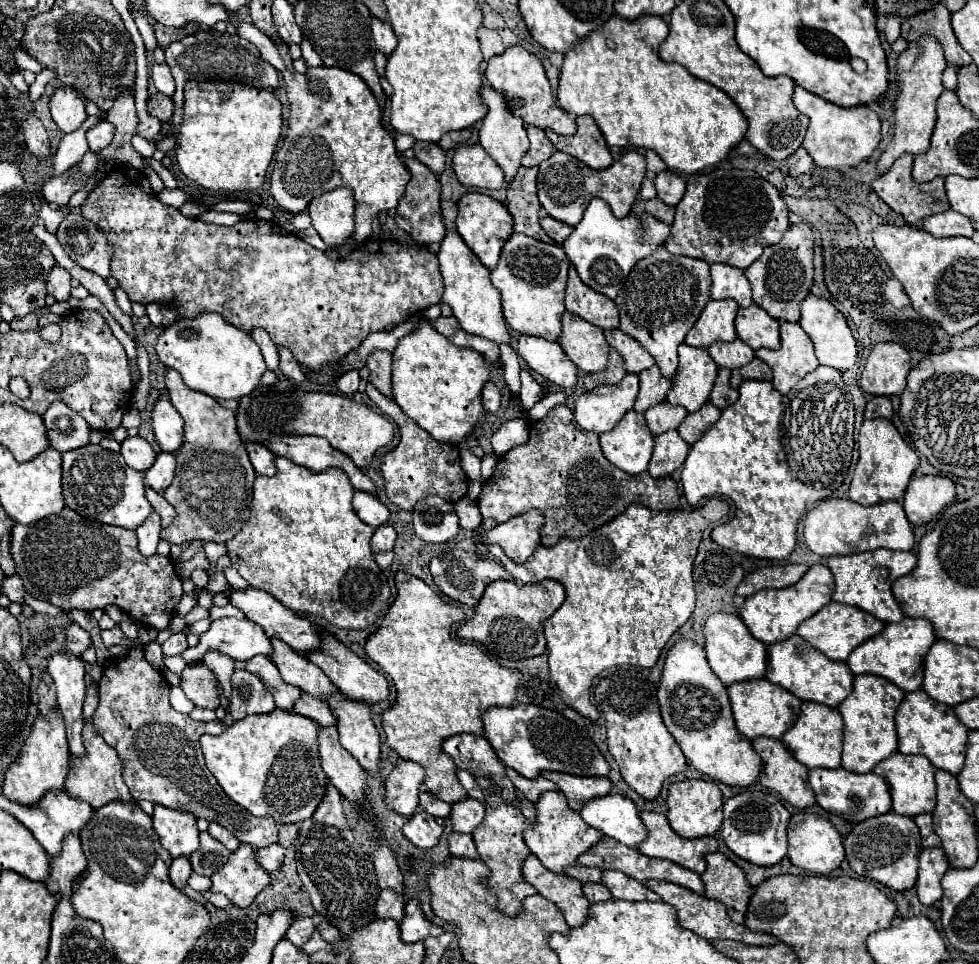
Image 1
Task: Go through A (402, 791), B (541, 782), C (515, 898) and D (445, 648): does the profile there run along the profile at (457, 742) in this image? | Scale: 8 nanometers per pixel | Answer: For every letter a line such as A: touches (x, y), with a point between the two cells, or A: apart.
A: apart
B: touches (510, 778)
C: touches (498, 789)
D: touches (452, 736)

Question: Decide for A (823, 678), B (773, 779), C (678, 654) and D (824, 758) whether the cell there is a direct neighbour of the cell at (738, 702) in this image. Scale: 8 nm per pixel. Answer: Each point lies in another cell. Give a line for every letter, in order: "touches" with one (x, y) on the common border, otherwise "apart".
A: touches (784, 689)
B: touches (766, 736)
C: touches (733, 716)
D: touches (794, 722)

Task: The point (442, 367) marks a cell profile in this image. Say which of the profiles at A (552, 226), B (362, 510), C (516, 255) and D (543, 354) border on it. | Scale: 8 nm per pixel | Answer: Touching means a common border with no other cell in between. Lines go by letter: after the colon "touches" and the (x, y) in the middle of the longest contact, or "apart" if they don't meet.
A: apart
B: apart
C: apart
D: apart

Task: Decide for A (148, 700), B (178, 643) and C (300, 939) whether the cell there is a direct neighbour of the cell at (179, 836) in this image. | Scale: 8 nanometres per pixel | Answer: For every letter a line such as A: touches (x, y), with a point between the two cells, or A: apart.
A: touches (176, 808)
B: apart
C: apart

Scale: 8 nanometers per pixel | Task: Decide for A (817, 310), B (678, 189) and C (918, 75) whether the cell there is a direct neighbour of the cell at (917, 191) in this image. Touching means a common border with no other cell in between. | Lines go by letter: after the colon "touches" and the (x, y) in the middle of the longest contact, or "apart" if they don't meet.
A: apart
B: apart
C: touches (895, 160)

